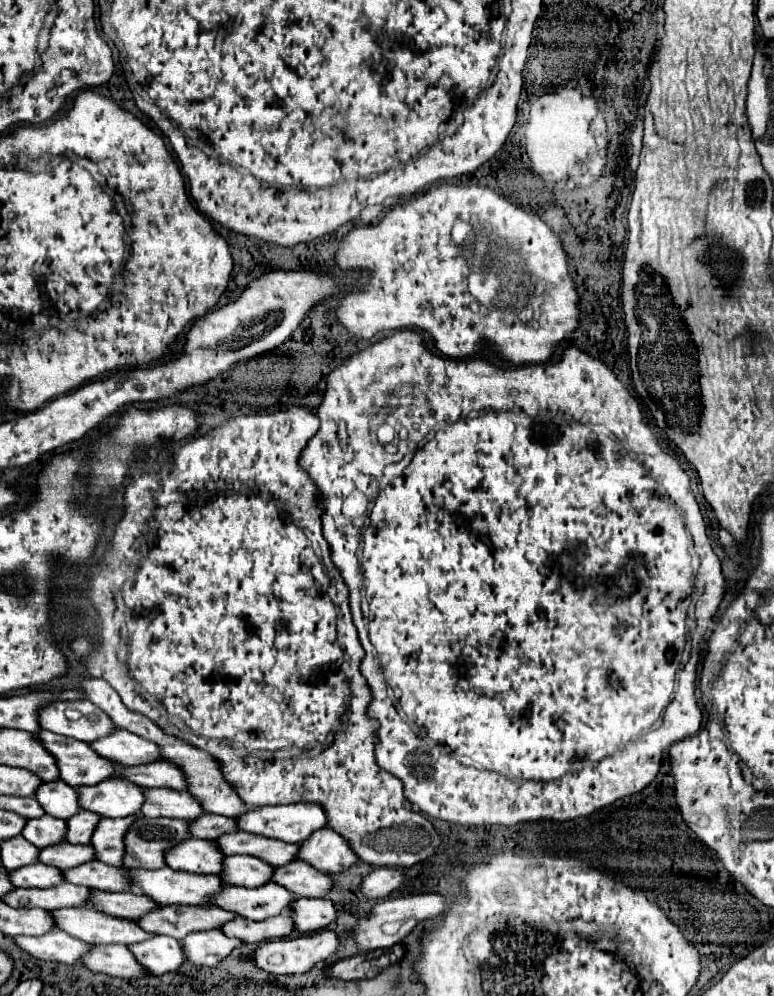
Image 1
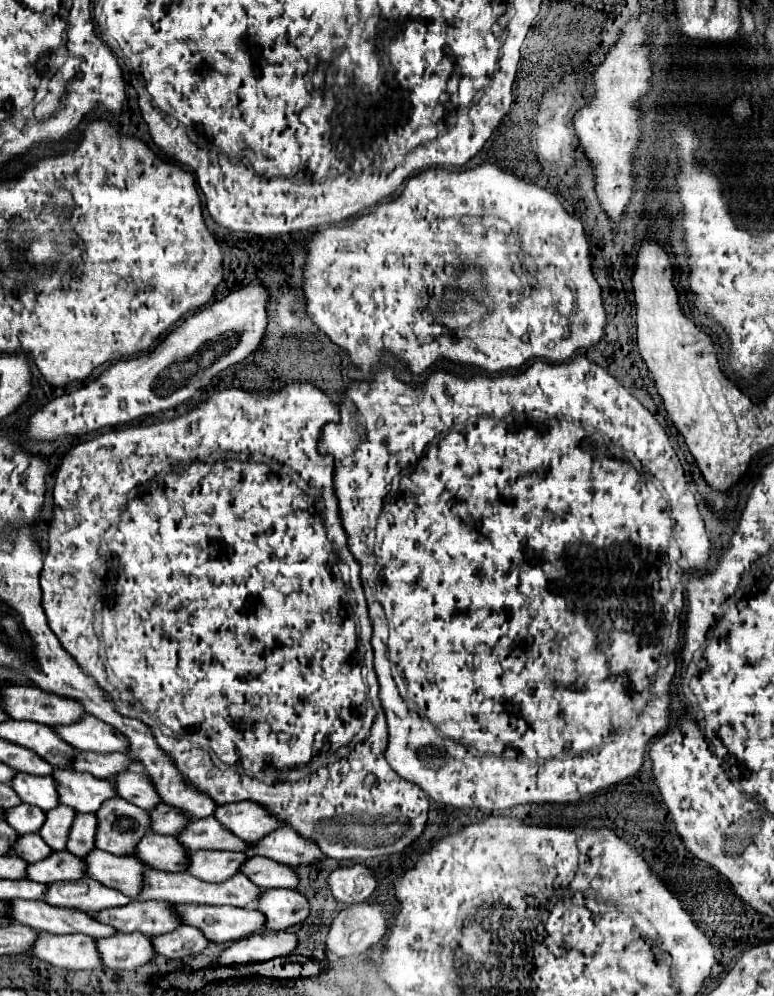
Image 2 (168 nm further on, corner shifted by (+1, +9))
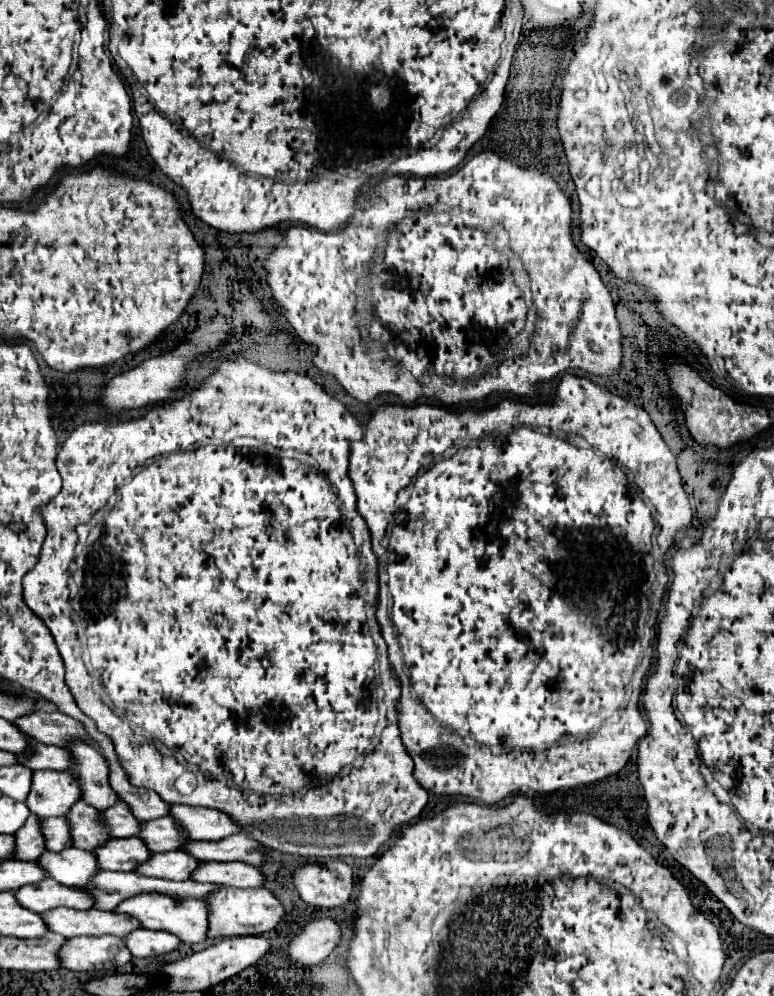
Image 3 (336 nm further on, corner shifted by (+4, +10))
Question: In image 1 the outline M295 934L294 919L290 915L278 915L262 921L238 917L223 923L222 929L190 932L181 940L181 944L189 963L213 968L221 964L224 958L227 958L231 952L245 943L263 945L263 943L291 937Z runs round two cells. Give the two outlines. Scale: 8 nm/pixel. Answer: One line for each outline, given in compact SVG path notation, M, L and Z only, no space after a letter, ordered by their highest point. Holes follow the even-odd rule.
M278 915L262 921L238 917L223 923L221 930L227 937L239 938L245 943L257 945L296 934L294 919L290 915Z
M213 929L190 932L181 940L181 944L189 963L213 968L245 942L227 937L221 929Z

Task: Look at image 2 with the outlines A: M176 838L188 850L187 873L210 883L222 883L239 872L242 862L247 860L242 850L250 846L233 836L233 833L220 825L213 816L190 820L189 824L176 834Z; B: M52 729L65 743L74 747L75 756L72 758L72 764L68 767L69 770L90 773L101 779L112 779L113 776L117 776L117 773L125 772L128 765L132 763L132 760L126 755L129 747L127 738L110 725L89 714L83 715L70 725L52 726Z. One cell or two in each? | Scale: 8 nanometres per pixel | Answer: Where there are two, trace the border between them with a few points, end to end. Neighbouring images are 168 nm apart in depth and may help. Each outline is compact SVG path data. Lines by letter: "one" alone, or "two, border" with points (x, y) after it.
A: two, border (188, 850), (211, 849), (241, 852)
B: two, border (75, 751), (78, 749), (82, 751), (118, 751), (125, 753)

